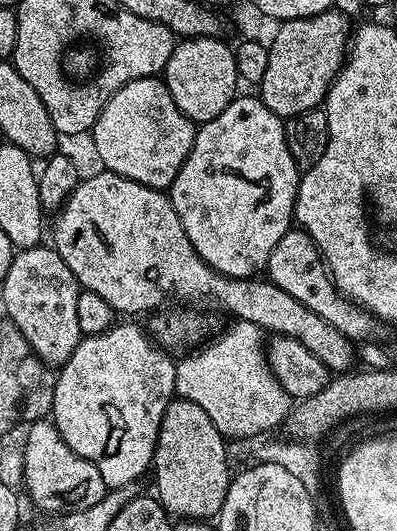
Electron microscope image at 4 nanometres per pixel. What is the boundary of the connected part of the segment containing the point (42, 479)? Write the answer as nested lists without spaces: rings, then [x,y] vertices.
[[[47,419],[36,421],[27,431],[27,442],[23,445],[24,486],[22,485],[22,488],[25,493],[25,488],[27,488],[33,504],[48,509],[49,512],[55,513],[54,515],[62,515],[73,509],[84,509],[93,507],[93,503],[101,503],[101,499],[108,490],[105,479],[101,479],[101,471],[97,471],[97,467],[93,467],[93,463],[89,463],[89,459],[81,459],[81,455],[77,455],[77,451],[73,451],[69,447],[69,443],[65,443],[65,439],[61,439],[54,423]]]

